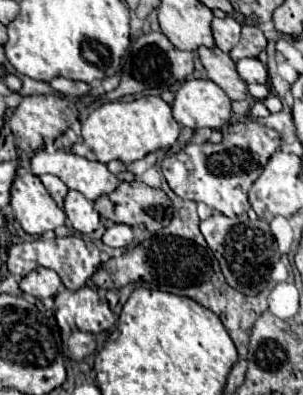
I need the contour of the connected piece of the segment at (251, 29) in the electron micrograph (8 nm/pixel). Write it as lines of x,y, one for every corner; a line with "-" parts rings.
245,24
243,30
241,30
241,40
239,44
229,52
229,56
237,62
241,58
251,58
251,56
259,56
261,50
265,50
267,46
267,40
263,36
263,32
255,26
249,26

